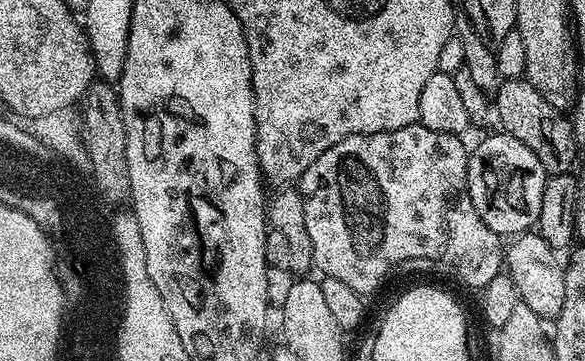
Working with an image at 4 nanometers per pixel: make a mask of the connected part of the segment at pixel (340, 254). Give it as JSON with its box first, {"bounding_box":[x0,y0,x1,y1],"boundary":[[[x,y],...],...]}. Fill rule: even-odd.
{"bounding_box":[300,124,504,296],"boundary":[[[415,124],[396,128],[388,132],[376,132],[375,134],[353,134],[344,140],[340,140],[332,148],[328,148],[321,156],[302,173],[300,179],[300,191],[304,202],[305,223],[308,234],[312,238],[312,252],[314,253],[313,265],[327,278],[335,278],[343,284],[348,284],[357,294],[369,296],[378,285],[386,278],[386,273],[400,262],[410,262],[413,258],[427,258],[430,262],[439,262],[450,270],[458,273],[458,278],[466,286],[481,288],[492,280],[492,276],[503,273],[504,270],[504,242],[476,212],[476,208],[470,199],[470,193],[466,187],[466,160],[468,146],[462,143],[463,139],[457,134],[445,134],[429,130],[428,127]]]}

